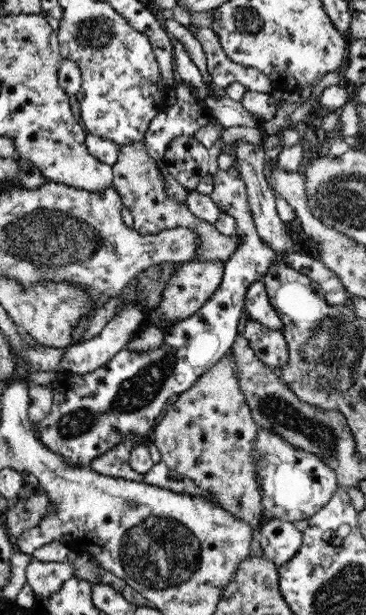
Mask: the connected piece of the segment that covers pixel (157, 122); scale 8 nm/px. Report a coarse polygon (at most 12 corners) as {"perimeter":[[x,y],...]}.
{"perimeter":[[177,78],[175,103],[151,120],[144,137],[160,166],[173,139],[206,121],[192,87]]}

